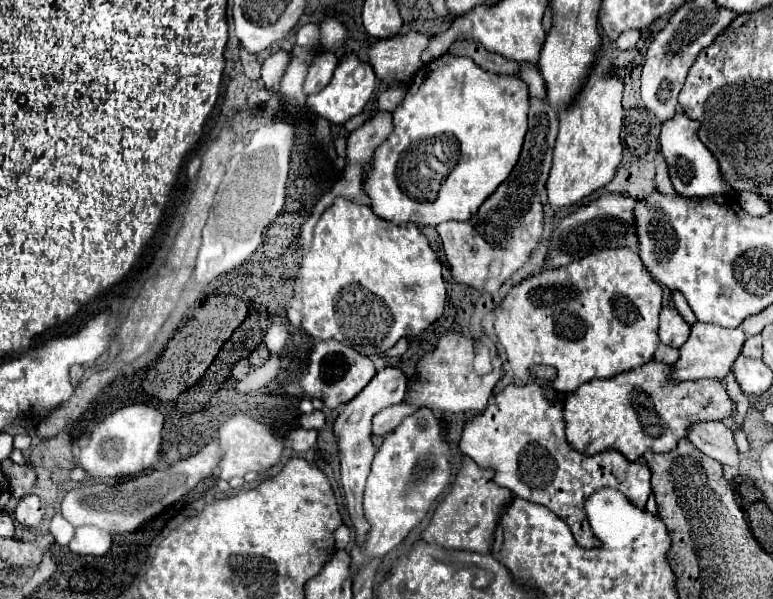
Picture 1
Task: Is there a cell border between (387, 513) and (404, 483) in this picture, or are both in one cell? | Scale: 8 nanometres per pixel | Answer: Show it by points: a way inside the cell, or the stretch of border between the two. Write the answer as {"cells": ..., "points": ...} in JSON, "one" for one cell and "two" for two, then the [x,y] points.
{"cells":"one","points":[[392,499]]}

